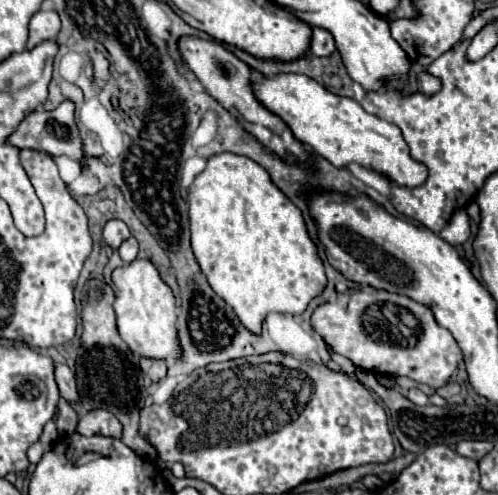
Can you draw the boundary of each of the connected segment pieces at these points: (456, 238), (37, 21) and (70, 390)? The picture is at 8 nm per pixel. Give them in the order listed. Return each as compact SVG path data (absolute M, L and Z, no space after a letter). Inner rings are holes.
M460 208L460 210L456 210L452 214L452 218L448 220L448 224L440 232L440 236L452 246L464 244L464 240L468 240L468 236L470 236L470 222L468 222L468 214L466 214L464 208Z
M56 10L34 14L32 20L30 20L28 48L34 48L36 44L40 44L46 38L54 40L58 36L58 32L60 32L60 16L58 16Z
M56 364L56 366L54 366L54 376L56 376L56 384L58 384L58 388L60 388L60 394L62 394L68 402L78 402L74 372L72 372L66 364Z

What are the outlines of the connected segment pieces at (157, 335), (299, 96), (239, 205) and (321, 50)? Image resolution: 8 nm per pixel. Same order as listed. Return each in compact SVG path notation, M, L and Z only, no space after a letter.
M136 258L112 272L112 284L116 288L114 310L118 332L130 350L148 358L178 358L180 344L176 338L176 298L170 286L156 272L156 266L150 260Z
M278 74L274 80L254 82L254 94L270 112L278 114L290 126L296 140L306 142L336 168L348 168L350 162L356 162L404 188L416 188L428 178L428 168L418 160L412 160L408 144L396 124L366 112L352 98L334 96L308 76Z
M232 152L210 156L208 166L194 178L188 190L188 204L194 256L212 290L234 308L250 332L260 334L260 324L268 312L302 314L308 302L324 290L324 266L318 258L316 244L308 236L302 212L270 180L270 174L258 162Z
M314 28L312 42L310 42L310 52L316 54L316 56L330 56L334 50L336 50L334 36L324 28Z

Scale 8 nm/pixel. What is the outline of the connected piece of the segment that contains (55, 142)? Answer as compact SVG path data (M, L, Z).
M64 100L58 108L54 110L34 110L30 112L20 124L18 128L8 136L6 140L8 144L16 146L16 148L30 148L30 150L38 150L38 152L48 152L54 158L66 156L78 164L82 164L86 160L84 154L84 142L78 130L78 124L74 120L74 102Z

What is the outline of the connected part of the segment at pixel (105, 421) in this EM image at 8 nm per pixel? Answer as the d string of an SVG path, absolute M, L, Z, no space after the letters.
M90 410L88 414L84 414L78 422L78 432L82 436L94 436L94 434L102 434L102 436L114 436L120 438L122 436L122 424L120 420L116 420L116 416L108 410Z

